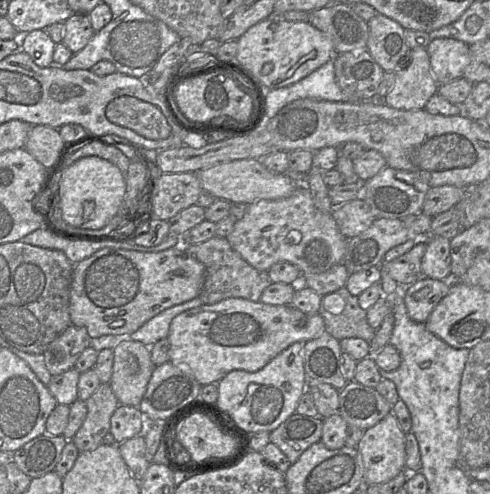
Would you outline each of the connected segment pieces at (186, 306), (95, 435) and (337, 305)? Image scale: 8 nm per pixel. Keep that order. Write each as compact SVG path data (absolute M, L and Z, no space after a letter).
M197 297L182 304L167 308L147 321L134 333L130 334L129 338L150 347L159 340L167 338L170 324L178 314L201 305L203 305L203 303Z
M101 383L85 401L86 417L72 441L79 452L97 448L103 437L110 432L111 417L120 405L109 384Z
M346 287L322 296L318 312L325 323L325 331L335 339L361 338L370 343L376 333L367 322L366 311L358 304L358 298L349 293Z

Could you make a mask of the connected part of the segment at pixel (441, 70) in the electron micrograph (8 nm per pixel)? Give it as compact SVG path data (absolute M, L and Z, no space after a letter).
M432 39L426 50L429 54L432 74L439 85L463 77L470 63L470 46L460 40Z

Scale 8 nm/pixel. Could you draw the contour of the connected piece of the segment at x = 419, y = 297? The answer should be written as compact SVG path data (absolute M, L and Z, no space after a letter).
M420 277L407 287L404 303L408 316L417 323L425 323L435 306L445 297L452 282Z

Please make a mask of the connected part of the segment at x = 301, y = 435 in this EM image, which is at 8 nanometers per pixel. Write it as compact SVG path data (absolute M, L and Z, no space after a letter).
M294 413L270 432L270 442L275 444L291 464L312 444L321 441L323 418Z

